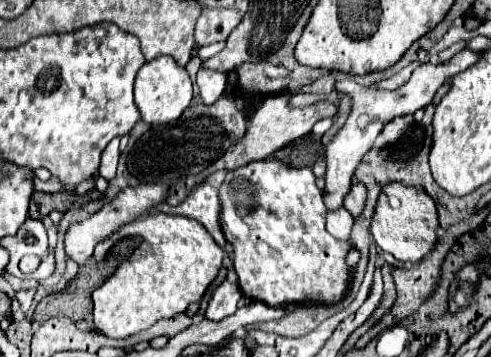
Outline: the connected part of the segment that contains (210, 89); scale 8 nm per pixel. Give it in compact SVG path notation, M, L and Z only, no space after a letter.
M203 68L197 72L197 86L199 86L199 94L201 94L203 104L209 106L211 102L215 102L225 92L227 76L223 76L217 70L205 70Z

